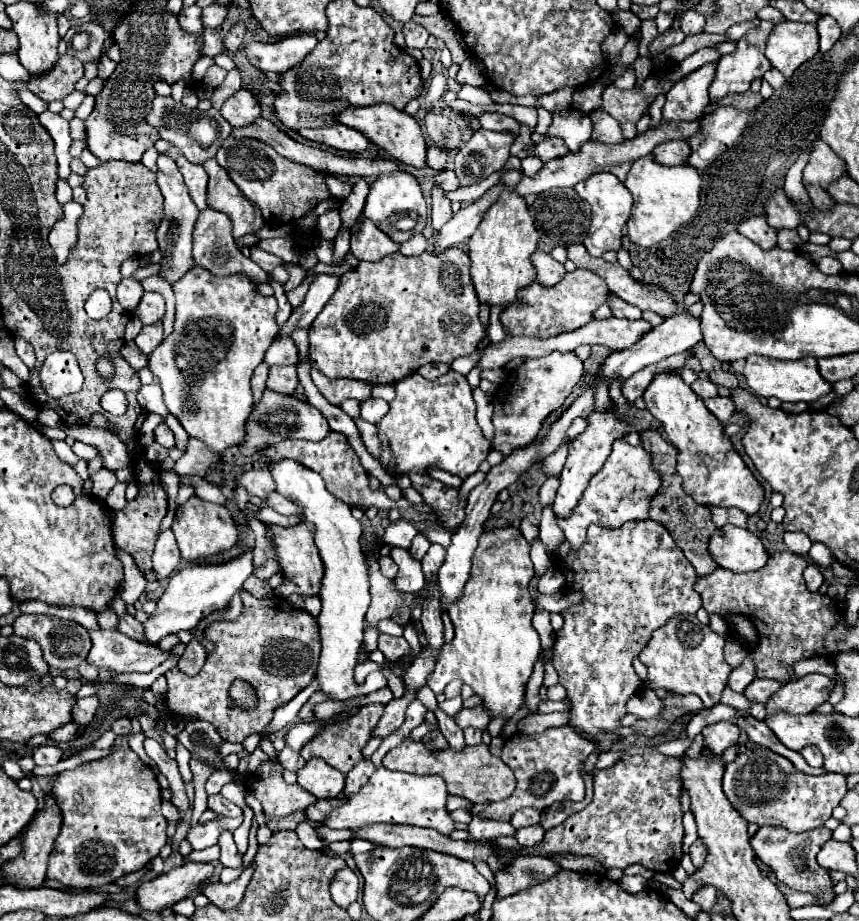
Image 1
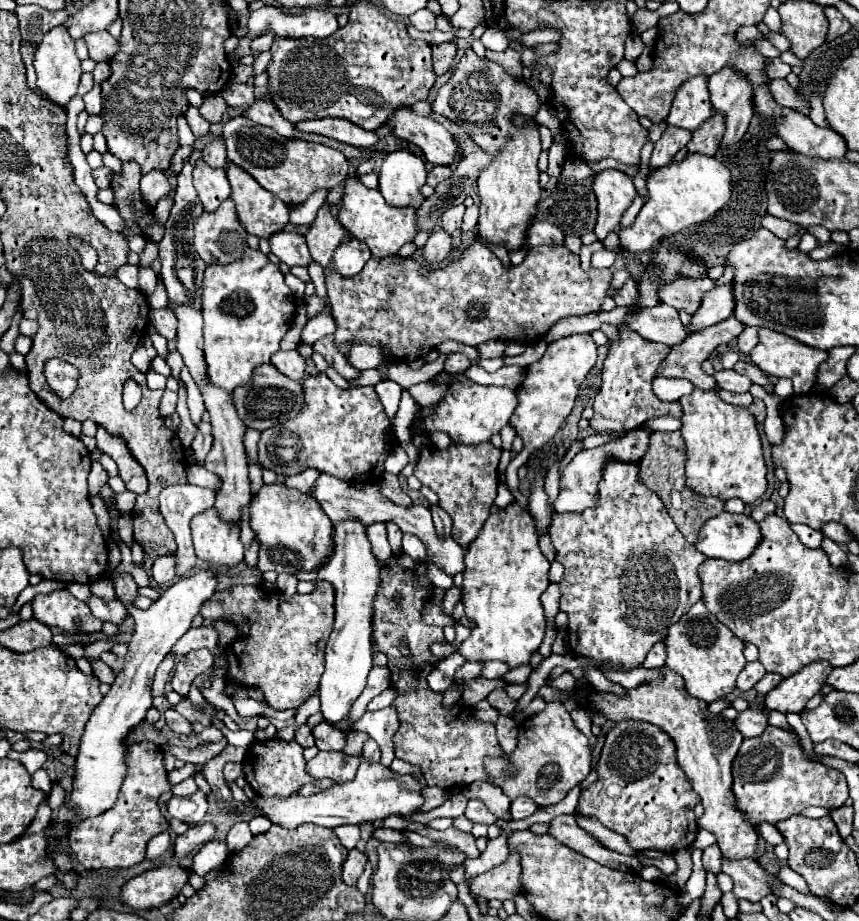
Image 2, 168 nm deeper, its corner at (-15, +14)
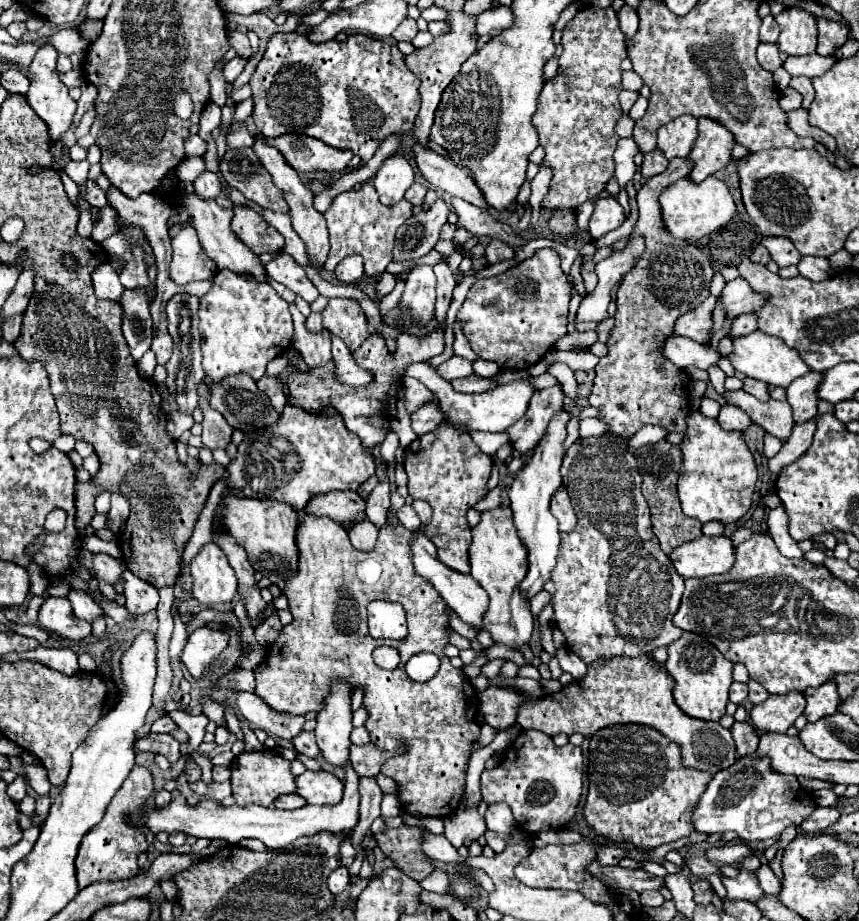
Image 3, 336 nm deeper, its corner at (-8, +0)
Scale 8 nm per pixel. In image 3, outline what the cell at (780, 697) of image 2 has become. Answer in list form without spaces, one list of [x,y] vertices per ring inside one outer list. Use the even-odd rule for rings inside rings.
[[[788,692],[780,696],[768,696],[762,704],[756,704],[750,712],[752,724],[762,732],[780,732],[784,734],[794,720],[804,712],[804,694]]]

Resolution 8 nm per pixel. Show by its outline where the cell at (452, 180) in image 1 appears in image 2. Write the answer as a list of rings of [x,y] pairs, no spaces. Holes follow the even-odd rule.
[[[435,166],[435,168],[429,172],[427,182],[429,182],[429,186],[437,186],[437,184],[443,182],[445,178],[449,178],[451,174],[453,174],[453,170],[451,170],[449,166]]]

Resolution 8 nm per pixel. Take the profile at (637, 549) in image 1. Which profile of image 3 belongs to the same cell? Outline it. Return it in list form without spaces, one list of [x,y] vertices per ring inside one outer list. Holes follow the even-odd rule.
[[[616,434],[576,440],[562,462],[562,486],[570,494],[578,524],[572,532],[560,534],[560,552],[552,572],[556,586],[554,620],[566,636],[568,650],[586,664],[596,662],[596,658],[650,654],[654,648],[668,646],[682,636],[682,630],[672,624],[672,616],[680,606],[684,580],[676,574],[670,558],[660,550],[640,484],[642,478],[636,470],[636,456],[628,450],[628,440]]]

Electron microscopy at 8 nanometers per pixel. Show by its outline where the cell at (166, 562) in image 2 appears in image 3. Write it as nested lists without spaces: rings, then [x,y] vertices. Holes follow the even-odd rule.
[[[124,570],[122,582],[124,582],[122,594],[126,598],[124,606],[126,606],[126,610],[130,614],[146,614],[146,612],[156,608],[156,604],[158,604],[158,590],[152,584],[136,578],[130,570]]]

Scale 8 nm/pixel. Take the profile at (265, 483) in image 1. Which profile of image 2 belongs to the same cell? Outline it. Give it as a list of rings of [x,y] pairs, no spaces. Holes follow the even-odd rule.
[[[305,468],[303,472],[299,472],[295,476],[285,476],[283,484],[287,488],[297,488],[299,492],[307,494],[311,490],[311,484],[317,480],[317,476],[319,476],[319,472],[315,468]]]

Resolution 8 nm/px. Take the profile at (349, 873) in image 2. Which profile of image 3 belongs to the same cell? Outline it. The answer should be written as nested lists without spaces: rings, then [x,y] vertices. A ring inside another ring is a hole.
[[[340,866],[340,868],[336,868],[334,872],[330,872],[330,876],[328,876],[328,888],[330,888],[332,894],[340,894],[342,890],[348,888],[348,884],[350,884],[348,868]]]

